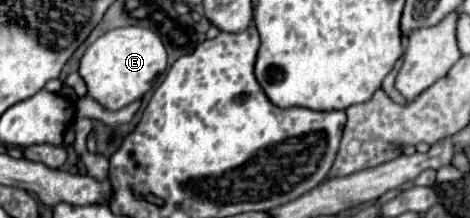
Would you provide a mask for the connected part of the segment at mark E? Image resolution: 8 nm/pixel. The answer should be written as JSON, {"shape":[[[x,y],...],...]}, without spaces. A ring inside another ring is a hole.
{"shape":[[[138,25],[120,27],[98,37],[80,59],[80,75],[88,85],[88,95],[110,111],[118,111],[152,89],[156,77],[166,69],[168,55],[160,37]]]}

